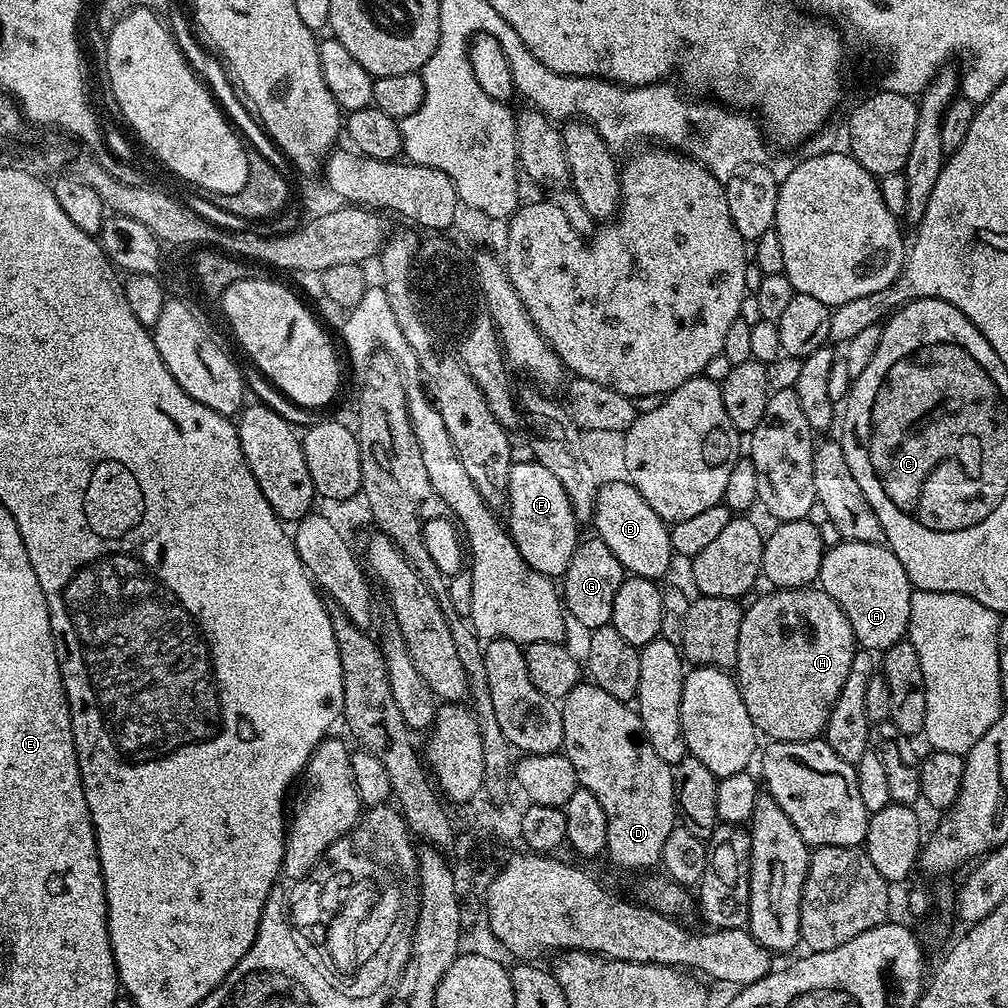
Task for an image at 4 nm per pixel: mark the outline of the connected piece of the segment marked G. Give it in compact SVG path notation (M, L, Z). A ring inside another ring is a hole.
M599 538L581 539L570 558L570 566L566 566L562 577L562 603L567 615L578 618L590 630L611 624L614 598L626 578L622 562L614 558L614 550L606 546Z

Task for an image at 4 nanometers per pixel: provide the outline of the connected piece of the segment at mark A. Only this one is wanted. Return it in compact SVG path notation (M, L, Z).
M846 540L827 549L822 558L819 587L846 614L861 649L882 654L908 635L910 602L914 591L902 562L884 544L867 544Z

